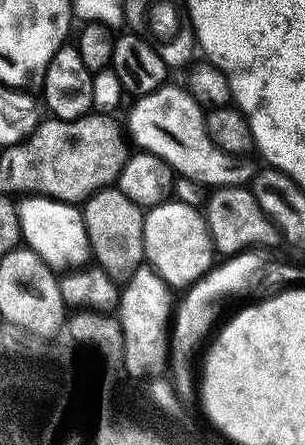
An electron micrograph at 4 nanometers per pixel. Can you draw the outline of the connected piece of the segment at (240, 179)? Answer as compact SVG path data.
M167 84L156 92L135 99L126 128L139 149L160 156L179 177L202 183L207 188L222 189L247 185L256 173L251 157L230 154L217 148L208 136L205 111L190 91L181 85Z

